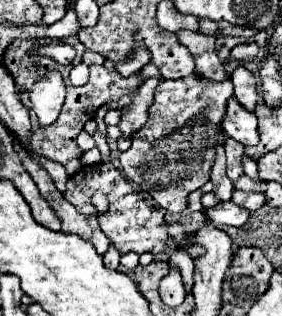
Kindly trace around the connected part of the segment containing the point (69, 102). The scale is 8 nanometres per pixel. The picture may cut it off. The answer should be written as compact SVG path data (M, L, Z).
M89 65L89 73L91 73L89 75L89 83L83 85L83 87L73 87L73 85L67 83L65 105L63 105L63 109L61 109L61 113L59 113L59 117L57 117L55 123L51 123L49 127L41 127L35 117L31 119L31 139L29 139L31 151L37 153L37 155L47 157L51 161L57 161L57 163L65 165L65 169L67 169L69 175L73 175L73 173L77 173L81 169L79 155L83 151L77 147L75 139L81 133L85 121L87 119L93 119L93 115L97 113L97 109L101 105L105 105L107 101L111 101L115 97L121 97L121 95L133 91L139 85L137 75L131 75L131 77L125 77L123 79L115 69L113 71L107 71L103 65L101 67L99 65Z

